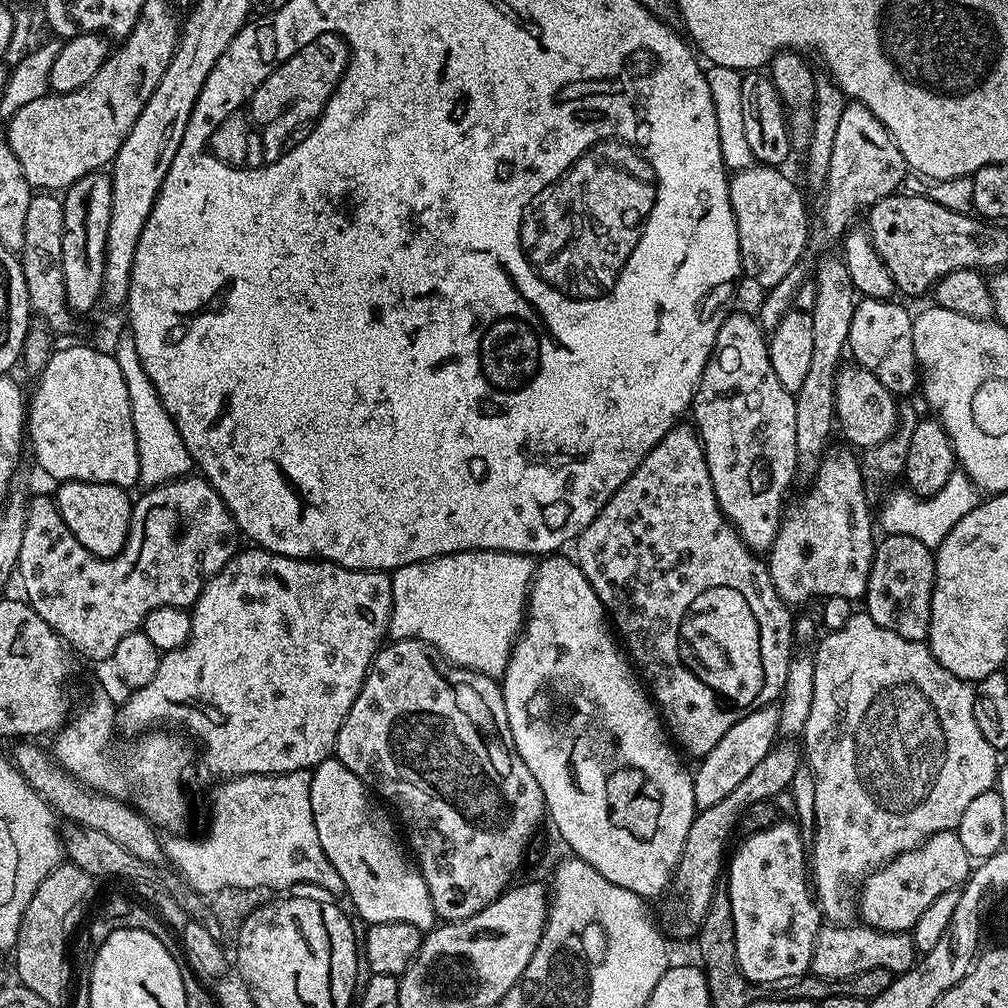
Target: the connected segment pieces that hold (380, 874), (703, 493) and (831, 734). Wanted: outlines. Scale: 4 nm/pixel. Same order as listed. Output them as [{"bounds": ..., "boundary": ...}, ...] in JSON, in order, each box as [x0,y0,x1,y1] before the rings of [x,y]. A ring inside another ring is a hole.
[{"bounds":[310,760,437,930],"boundary":[[[323,760],[312,772],[310,810],[314,810],[318,842],[322,842],[322,850],[326,850],[334,870],[342,874],[347,899],[352,899],[359,919],[368,924],[406,922],[421,930],[431,929],[437,923],[430,890],[398,831],[397,821],[341,760]]]},{"bounds":[575,427,794,758],"boundary":[[[695,427],[671,428],[662,438],[662,442],[653,446],[650,454],[646,454],[644,461],[634,470],[634,474],[630,474],[630,478],[626,478],[626,482],[622,482],[622,486],[618,486],[616,493],[608,499],[606,506],[602,506],[594,522],[590,522],[590,526],[586,526],[586,530],[582,530],[582,534],[576,537],[575,548],[576,563],[579,564],[582,574],[586,574],[586,578],[594,586],[594,594],[598,594],[598,598],[604,603],[604,610],[622,640],[624,635],[623,643],[626,645],[627,655],[634,661],[657,709],[662,713],[667,731],[685,753],[688,751],[690,755],[696,756],[695,758],[710,754],[710,750],[718,746],[722,734],[726,734],[726,730],[730,730],[734,722],[738,722],[754,710],[767,708],[773,702],[779,701],[784,691],[786,670],[794,655],[794,612],[774,590],[774,582],[768,573],[767,563],[761,557],[760,560],[756,557],[759,555],[744,543],[744,539],[736,533],[732,523],[720,509],[720,503],[714,494],[708,463],[704,457],[704,445],[700,443]]]},{"bounds":[802,610,998,926],"boundary":[[[860,610],[848,619],[846,626],[842,626],[836,632],[828,632],[815,648],[814,702],[810,705],[810,718],[806,718],[806,726],[802,733],[802,741],[804,740],[802,752],[806,757],[806,765],[814,776],[814,806],[816,807],[815,839],[810,844],[810,876],[814,881],[814,899],[820,909],[821,917],[829,925],[843,926],[851,925],[858,916],[853,889],[851,892],[848,887],[852,883],[855,885],[869,872],[889,864],[895,856],[917,848],[923,840],[930,839],[934,834],[955,830],[972,799],[978,798],[978,794],[989,791],[995,785],[998,752],[990,746],[990,742],[986,742],[986,738],[982,738],[982,730],[978,730],[978,722],[974,722],[976,694],[973,685],[967,680],[950,674],[950,670],[946,670],[946,666],[942,666],[938,658],[934,658],[927,643],[902,638],[894,634],[894,630],[886,630],[886,626],[878,626],[878,622],[874,622],[874,618],[870,618],[867,611]]]}]

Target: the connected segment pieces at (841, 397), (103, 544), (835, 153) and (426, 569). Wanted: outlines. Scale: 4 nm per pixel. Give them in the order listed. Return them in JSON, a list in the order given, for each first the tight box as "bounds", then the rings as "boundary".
[{"bounds":[834,362,898,450],"boundary":[[[848,362],[839,369],[834,386],[834,402],[836,403],[835,423],[838,432],[845,436],[847,443],[856,450],[876,448],[880,443],[890,439],[897,429],[898,400],[870,370],[860,367],[855,362]]]},{"bounds":[54,480,133,556],"boundary":[[[80,480],[63,481],[57,488],[60,489],[54,492],[54,499],[62,514],[62,522],[70,526],[70,534],[74,534],[74,538],[78,538],[78,542],[82,542],[82,546],[86,546],[86,550],[90,550],[93,556],[117,556],[124,549],[130,530],[133,497],[128,497],[129,493],[125,489],[113,484],[83,484]]]},{"bounds":[808,103,910,252],"boundary":[[[845,103],[842,119],[838,121],[838,131],[834,135],[829,176],[822,189],[824,201],[820,204],[820,221],[817,224],[815,221],[808,233],[808,248],[816,252],[835,240],[837,243],[853,223],[856,212],[863,213],[882,198],[893,195],[905,183],[905,177],[910,172],[902,158],[902,150],[898,150],[886,126],[874,118],[865,104]]]},{"bounds":[388,552,534,678],"boundary":[[[451,552],[449,556],[435,556],[433,560],[423,560],[410,566],[402,566],[391,573],[392,578],[392,617],[388,623],[388,636],[392,640],[421,640],[432,644],[444,655],[449,664],[458,668],[470,668],[473,672],[481,672],[493,678],[503,677],[512,647],[524,627],[524,617],[528,607],[528,594],[534,579],[534,560],[523,552]]]}]

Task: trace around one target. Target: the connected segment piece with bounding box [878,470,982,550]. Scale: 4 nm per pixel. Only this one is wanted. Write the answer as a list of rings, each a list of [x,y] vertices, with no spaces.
[[[957,470],[953,472],[950,482],[946,482],[946,486],[942,486],[942,490],[933,496],[915,496],[907,490],[894,493],[881,506],[880,512],[878,508],[878,524],[885,528],[883,531],[887,535],[906,534],[935,550],[942,538],[946,538],[946,534],[950,534],[950,530],[954,530],[954,526],[958,526],[958,522],[962,522],[962,518],[966,518],[966,514],[970,514],[970,510],[974,510],[981,499],[981,493],[972,479],[963,470]]]

